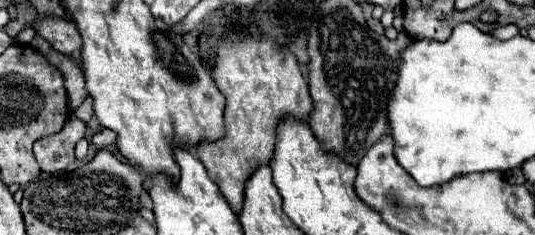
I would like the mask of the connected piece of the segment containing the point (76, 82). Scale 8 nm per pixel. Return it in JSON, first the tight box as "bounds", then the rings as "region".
{"bounds":[31,37,87,109],"region":[[[35,37],[31,41],[31,47],[35,47],[37,51],[41,51],[57,69],[61,69],[63,77],[65,77],[65,87],[67,87],[67,95],[69,95],[69,107],[75,109],[79,107],[85,99],[87,99],[87,89],[85,89],[85,79],[83,79],[83,71],[81,65],[77,63],[77,59],[73,57],[65,57],[63,53],[57,53],[43,37]]]}

